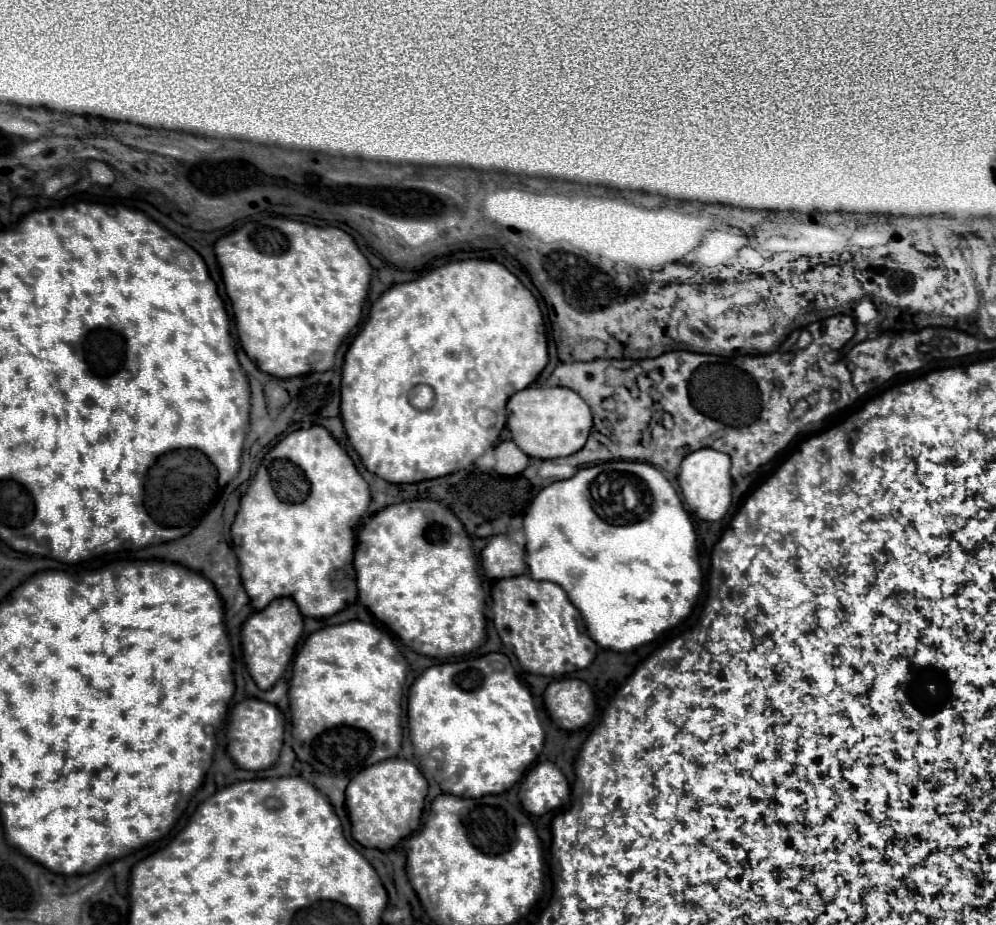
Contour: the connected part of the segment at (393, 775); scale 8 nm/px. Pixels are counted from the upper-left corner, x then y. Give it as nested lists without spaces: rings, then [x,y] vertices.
[[[385,759],[357,773],[345,791],[353,839],[363,847],[387,851],[419,829],[427,795],[427,779],[407,759]]]

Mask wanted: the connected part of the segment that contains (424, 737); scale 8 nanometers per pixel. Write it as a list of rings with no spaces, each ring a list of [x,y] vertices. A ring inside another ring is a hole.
[[[487,653],[477,659],[441,663],[425,669],[409,689],[407,721],[415,755],[421,759],[421,767],[435,777],[445,793],[457,797],[477,799],[483,795],[499,795],[511,789],[527,771],[527,767],[533,765],[545,741],[533,696],[519,680],[507,655],[503,653]],[[435,751],[441,751],[443,759],[433,757]]]

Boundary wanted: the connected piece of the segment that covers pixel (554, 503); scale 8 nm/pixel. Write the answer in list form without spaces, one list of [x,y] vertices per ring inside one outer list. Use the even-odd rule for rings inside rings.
[[[610,461],[585,466],[571,479],[555,481],[541,489],[532,500],[525,515],[523,531],[527,537],[527,565],[529,575],[539,581],[553,581],[565,589],[571,603],[581,611],[587,625],[587,633],[595,643],[613,651],[629,651],[653,641],[659,633],[679,625],[701,591],[701,567],[697,557],[697,537],[695,527],[679,505],[677,491],[673,485],[657,471],[653,465],[639,461]],[[616,471],[639,477],[651,491],[653,503],[649,507],[649,517],[623,527],[615,527],[603,521],[592,507],[590,484],[599,474]]]

